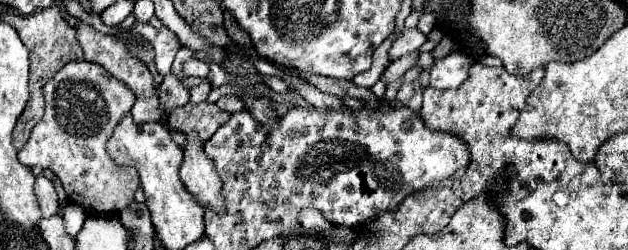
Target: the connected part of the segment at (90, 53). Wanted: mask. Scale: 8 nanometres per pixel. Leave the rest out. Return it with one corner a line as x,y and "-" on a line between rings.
78,21
76,25
77,39
84,51
84,59
90,63
98,63
102,65
110,75
114,75
118,81
122,81
124,85
128,85
132,89
132,93
136,95
136,103
132,107
132,119
136,123
148,123
148,121
160,121
164,117
164,107
158,101
158,89
154,83
152,73
148,71
148,67
134,55
130,55
128,47
124,45
122,39
118,37
110,37
110,35
102,35
98,33
92,25
88,25
86,21

